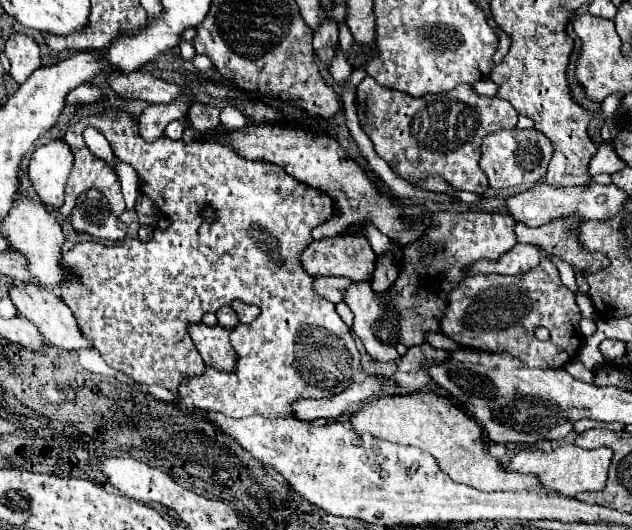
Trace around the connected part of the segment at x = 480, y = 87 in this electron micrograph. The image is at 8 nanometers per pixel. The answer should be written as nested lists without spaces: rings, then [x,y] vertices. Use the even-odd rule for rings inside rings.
[[[481,80],[481,82],[473,84],[473,92],[479,96],[493,96],[495,90],[497,90],[497,86],[493,86],[493,82],[489,82],[489,80]]]

